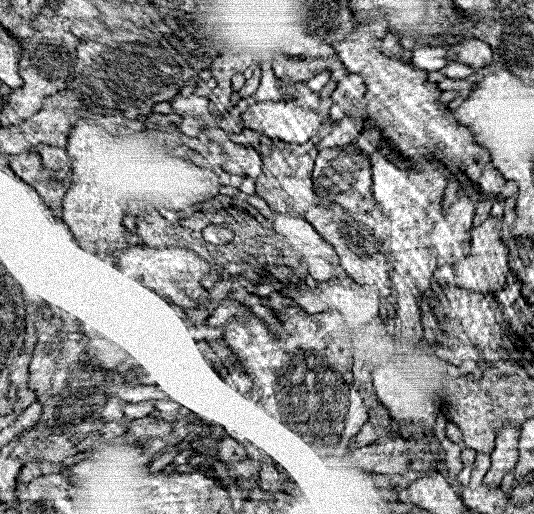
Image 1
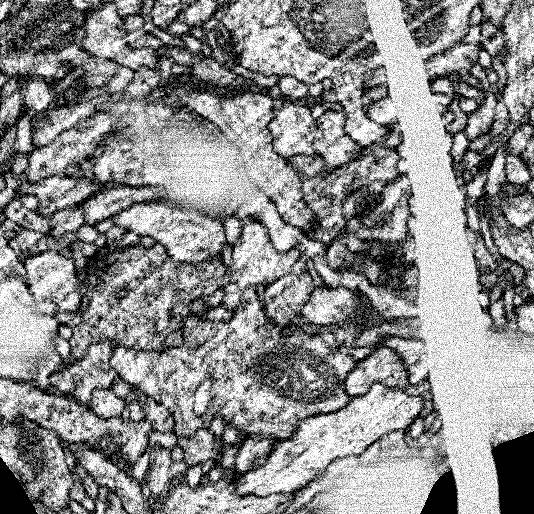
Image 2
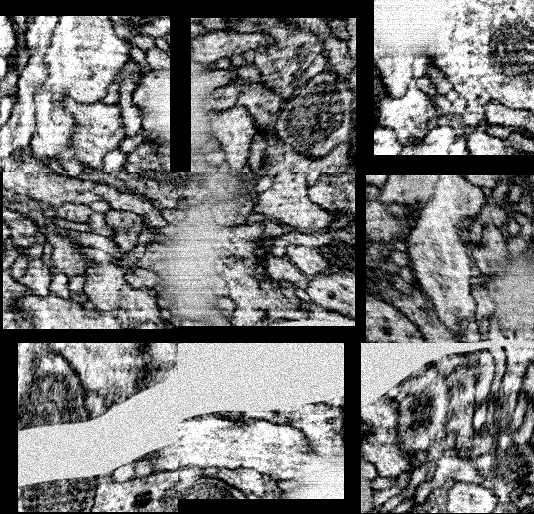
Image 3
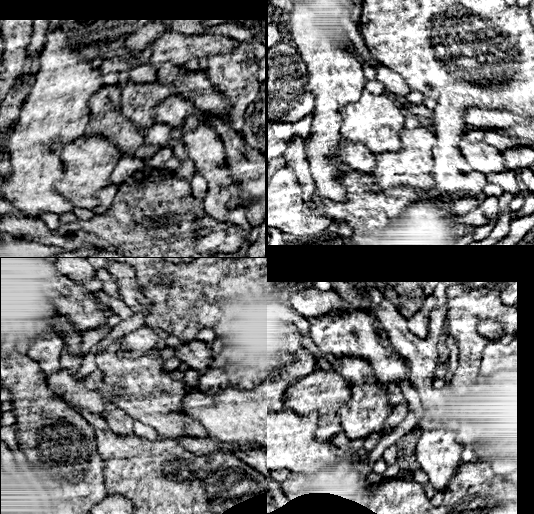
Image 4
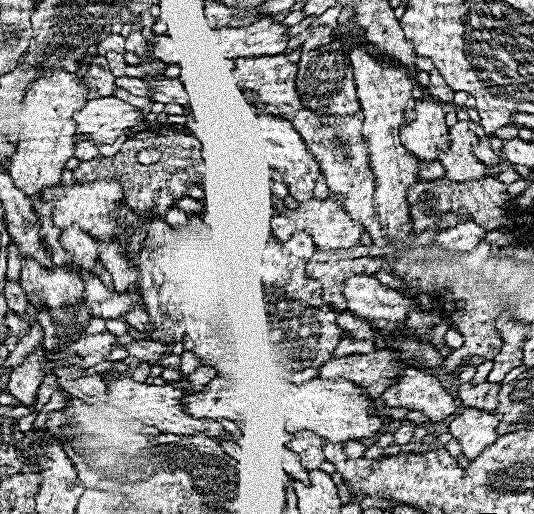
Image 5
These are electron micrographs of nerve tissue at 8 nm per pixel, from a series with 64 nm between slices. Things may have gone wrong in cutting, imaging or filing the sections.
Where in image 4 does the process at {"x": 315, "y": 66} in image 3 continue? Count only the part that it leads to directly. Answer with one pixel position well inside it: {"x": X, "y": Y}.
{"x": 272, "y": 35}

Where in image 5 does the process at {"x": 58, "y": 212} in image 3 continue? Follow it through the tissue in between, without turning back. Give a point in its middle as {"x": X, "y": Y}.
{"x": 83, "y": 251}

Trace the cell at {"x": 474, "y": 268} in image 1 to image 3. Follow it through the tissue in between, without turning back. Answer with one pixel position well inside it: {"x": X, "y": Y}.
{"x": 409, "y": 184}

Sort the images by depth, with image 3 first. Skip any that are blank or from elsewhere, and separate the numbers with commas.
3, 4, 2, 5, 1

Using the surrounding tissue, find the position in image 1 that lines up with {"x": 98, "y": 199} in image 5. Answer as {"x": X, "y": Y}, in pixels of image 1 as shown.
{"x": 161, "y": 266}

